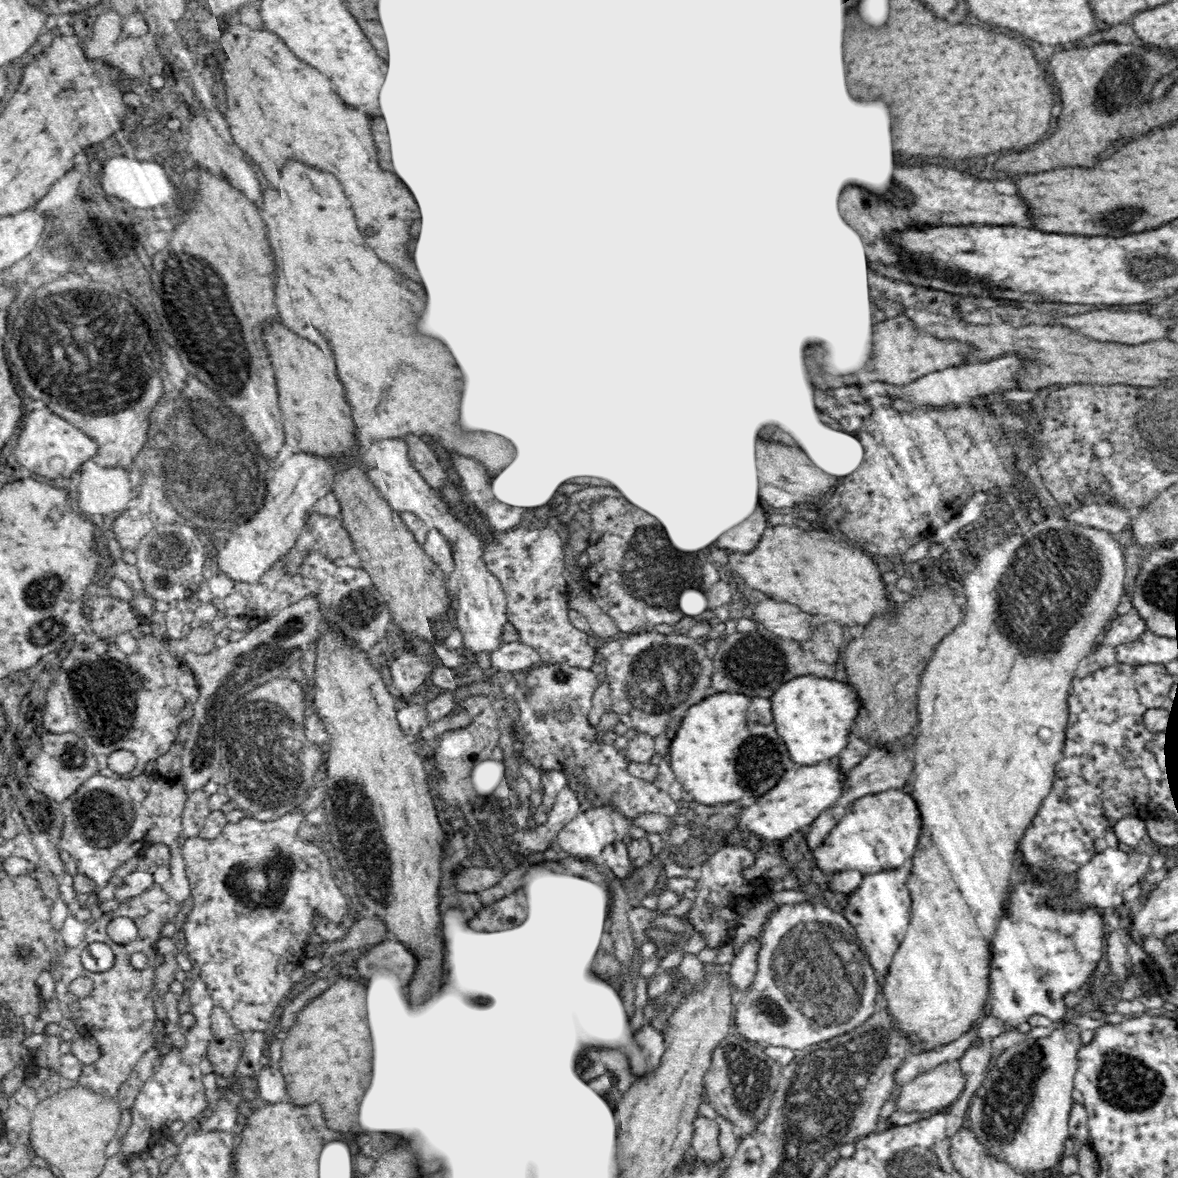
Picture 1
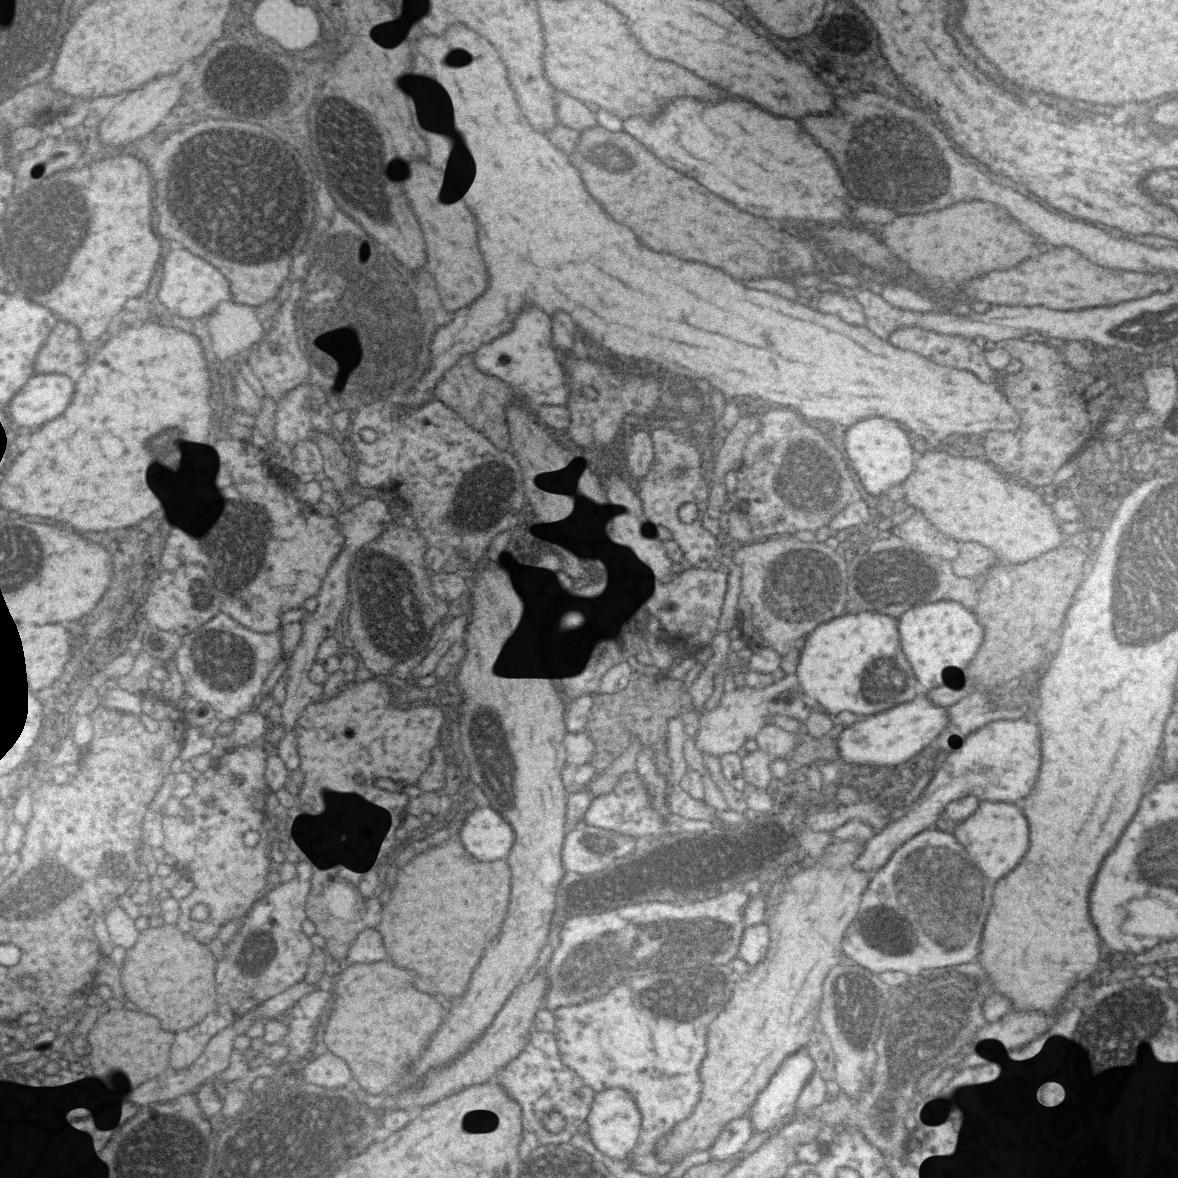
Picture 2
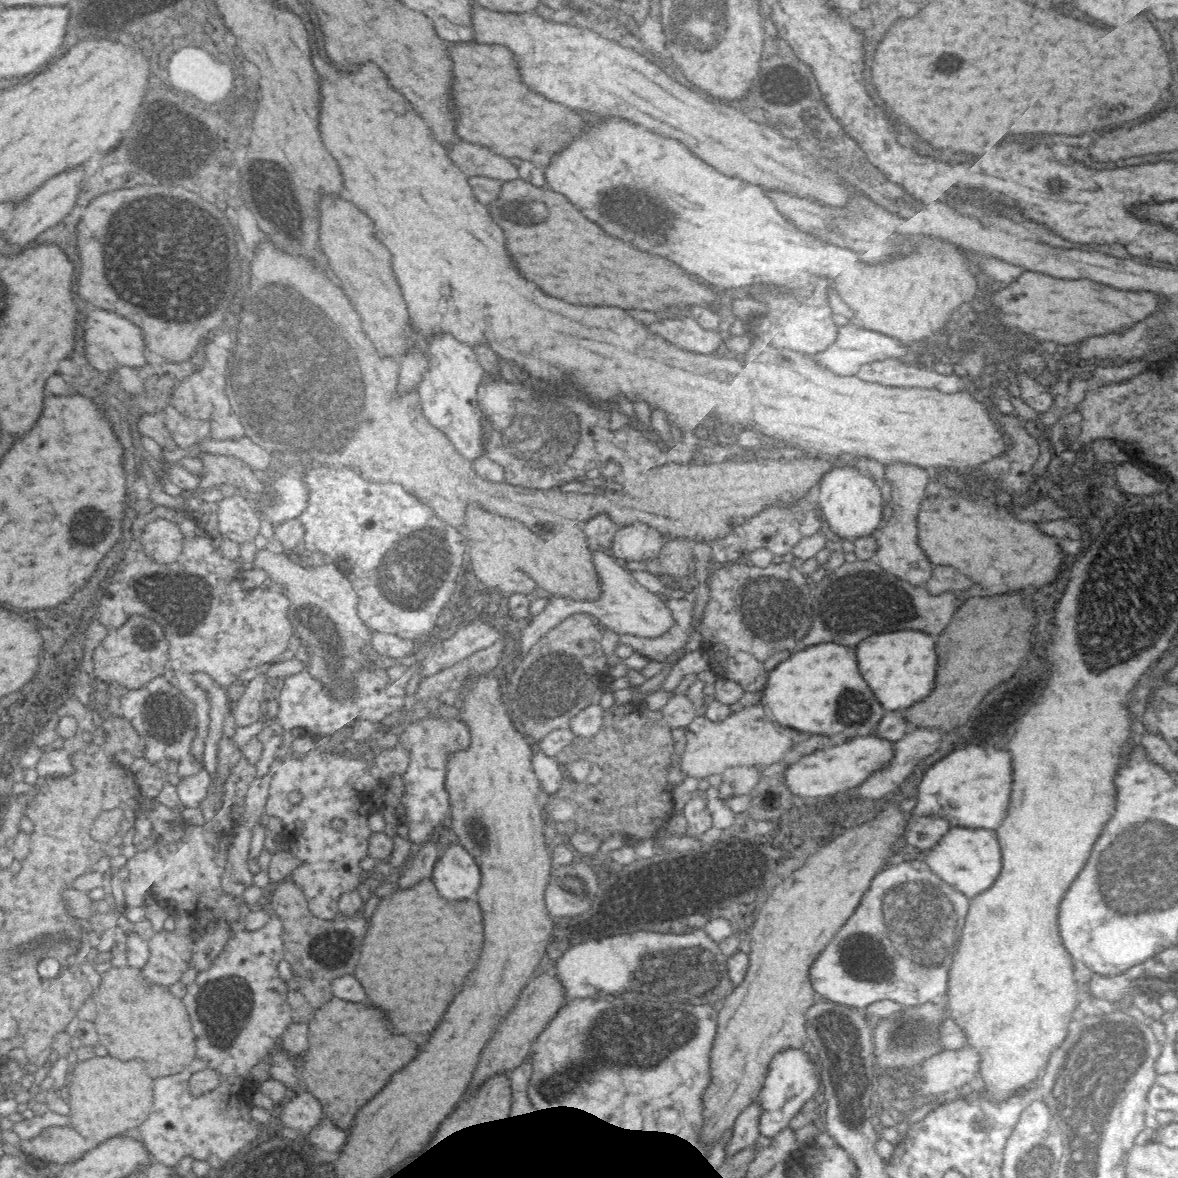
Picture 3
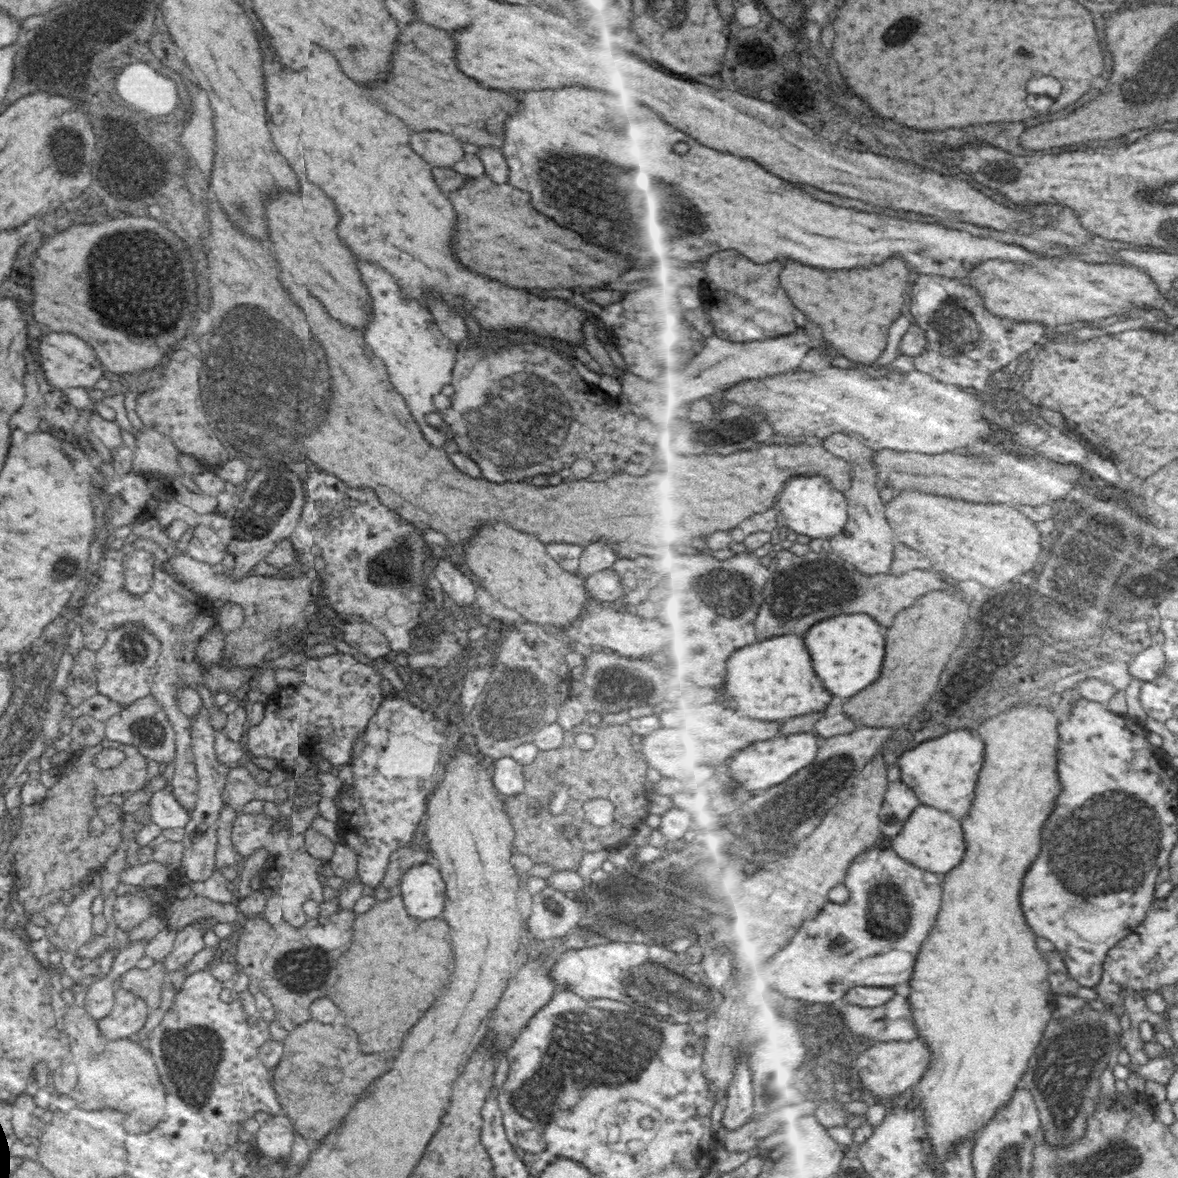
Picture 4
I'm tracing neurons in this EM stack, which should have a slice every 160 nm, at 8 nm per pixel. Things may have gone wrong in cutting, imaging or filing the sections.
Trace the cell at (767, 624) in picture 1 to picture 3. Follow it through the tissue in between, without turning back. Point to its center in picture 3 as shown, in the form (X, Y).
(897, 541)

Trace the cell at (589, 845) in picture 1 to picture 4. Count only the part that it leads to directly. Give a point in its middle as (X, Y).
(709, 734)

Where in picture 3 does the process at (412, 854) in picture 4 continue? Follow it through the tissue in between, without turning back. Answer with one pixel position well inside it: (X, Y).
(422, 869)

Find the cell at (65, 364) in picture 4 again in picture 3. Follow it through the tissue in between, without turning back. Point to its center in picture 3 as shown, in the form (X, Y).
(111, 341)

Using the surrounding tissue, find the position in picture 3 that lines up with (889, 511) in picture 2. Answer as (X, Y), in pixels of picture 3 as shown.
(855, 536)

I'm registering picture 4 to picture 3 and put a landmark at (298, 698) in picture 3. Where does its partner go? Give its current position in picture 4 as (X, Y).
(283, 719)

